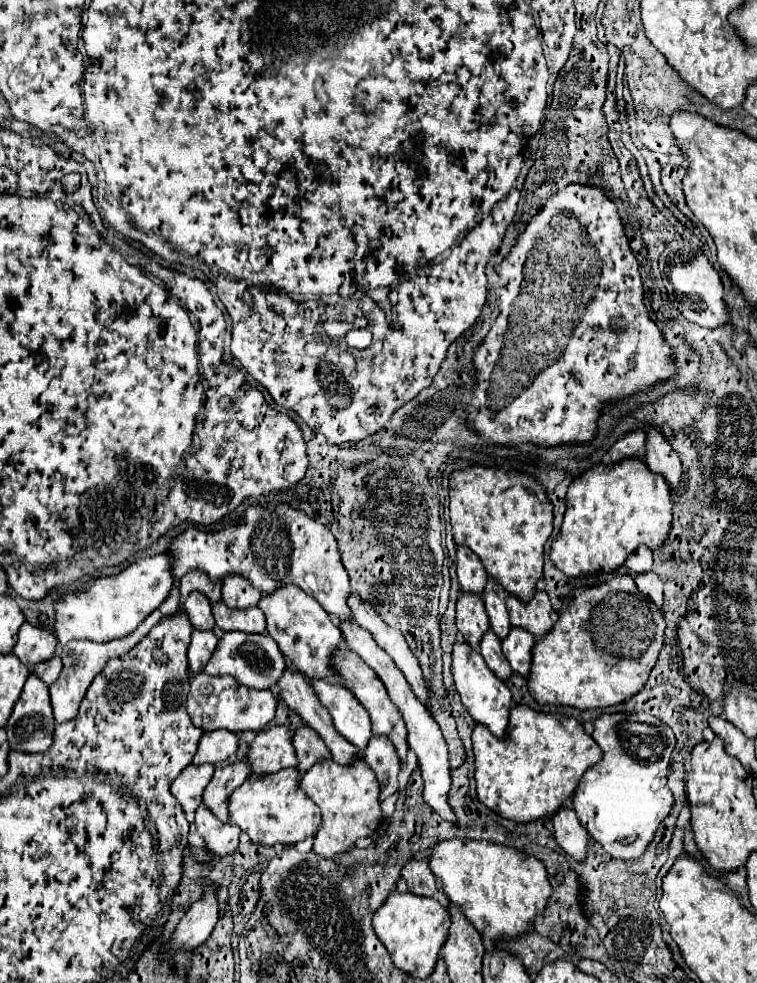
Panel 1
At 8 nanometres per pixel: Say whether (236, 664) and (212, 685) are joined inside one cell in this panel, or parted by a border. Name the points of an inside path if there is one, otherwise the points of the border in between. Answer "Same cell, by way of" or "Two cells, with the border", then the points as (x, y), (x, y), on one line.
Two cells, with the border (203, 671), (205, 671), (209, 676), (232, 676), (238, 683), (244, 684), (246, 687), (256, 688), (257, 690), (275, 690)

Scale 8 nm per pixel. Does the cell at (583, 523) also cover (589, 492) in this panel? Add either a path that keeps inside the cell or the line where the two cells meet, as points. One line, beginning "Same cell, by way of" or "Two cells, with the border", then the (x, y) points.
Same cell, by way of (583, 524), (593, 529), (601, 505)

